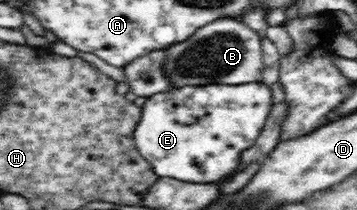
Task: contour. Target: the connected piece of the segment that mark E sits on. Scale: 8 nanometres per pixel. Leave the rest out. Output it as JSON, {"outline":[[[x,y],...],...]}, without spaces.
{"outline":[[[263,82],[242,83],[240,86],[213,84],[171,87],[146,99],[141,107],[139,124],[135,127],[135,147],[151,165],[159,178],[173,178],[180,182],[219,182],[242,163],[242,153],[255,145],[272,109],[271,88]]]}

